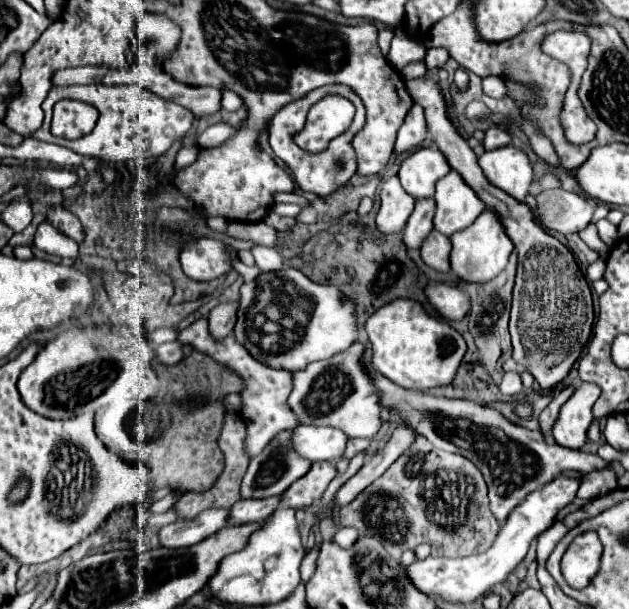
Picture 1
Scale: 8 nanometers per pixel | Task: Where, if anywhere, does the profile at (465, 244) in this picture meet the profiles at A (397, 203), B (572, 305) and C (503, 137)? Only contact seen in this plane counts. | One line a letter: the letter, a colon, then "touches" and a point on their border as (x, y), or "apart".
A: apart
B: touches (503, 226)
C: apart

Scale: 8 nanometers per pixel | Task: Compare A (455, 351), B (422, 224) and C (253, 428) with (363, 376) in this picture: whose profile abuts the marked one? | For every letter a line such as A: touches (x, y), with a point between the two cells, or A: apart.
A: touches (370, 363)
B: apart
C: touches (288, 398)

